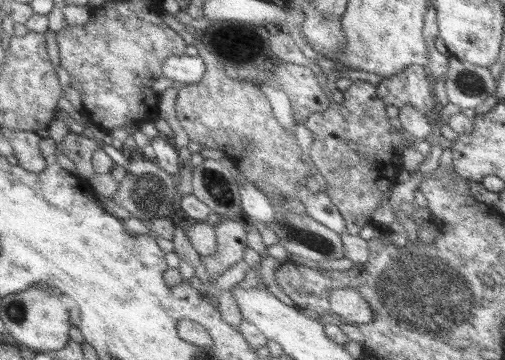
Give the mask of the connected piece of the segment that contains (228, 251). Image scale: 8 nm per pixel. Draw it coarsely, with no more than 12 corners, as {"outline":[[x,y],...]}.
{"outline":[[246,217],[216,219],[220,252],[203,257],[215,281],[249,247]]}

